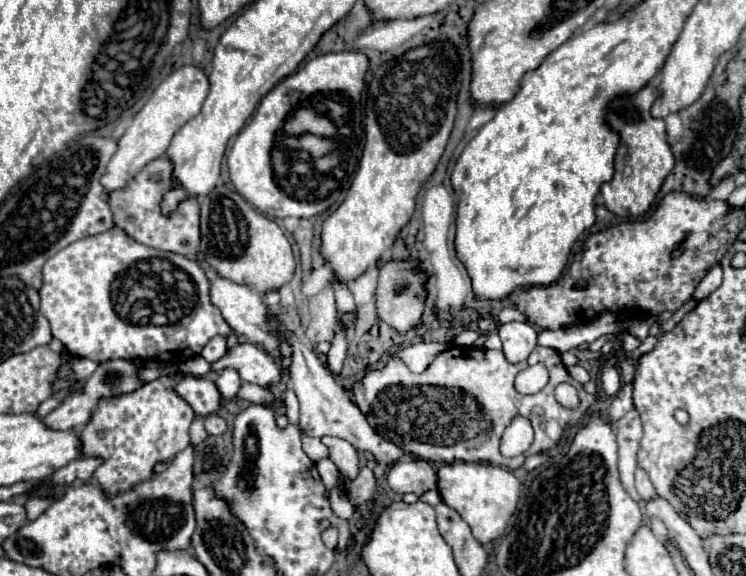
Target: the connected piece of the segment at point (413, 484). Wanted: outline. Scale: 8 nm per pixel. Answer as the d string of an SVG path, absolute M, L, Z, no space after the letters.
M422 458L398 462L388 472L388 484L398 494L414 492L416 496L422 496L426 490L436 488L436 472L430 462Z

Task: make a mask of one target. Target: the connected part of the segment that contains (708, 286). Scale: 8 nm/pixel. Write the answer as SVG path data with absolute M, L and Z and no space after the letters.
M720 264L712 267L707 275L702 279L694 292L694 299L697 301L707 298L714 290L716 290L723 280L723 270Z

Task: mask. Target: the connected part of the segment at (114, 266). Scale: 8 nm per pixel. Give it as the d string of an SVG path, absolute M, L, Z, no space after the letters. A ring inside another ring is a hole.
M120 228L76 240L46 260L44 284L40 288L40 314L44 314L44 318L50 322L52 336L64 344L66 352L72 356L90 358L94 362L104 362L110 358L138 358L176 364L184 358L200 354L212 336L228 336L232 332L220 310L210 302L208 276L198 262L180 254L160 252L138 244ZM154 314L166 314L168 324L154 326L150 320Z

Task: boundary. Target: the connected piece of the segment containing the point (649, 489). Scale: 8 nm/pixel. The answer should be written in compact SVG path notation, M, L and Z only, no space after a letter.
M642 468L636 470L636 490L642 496L642 500L650 500L652 496L656 496L656 490L654 490L652 482L650 482L648 474Z

